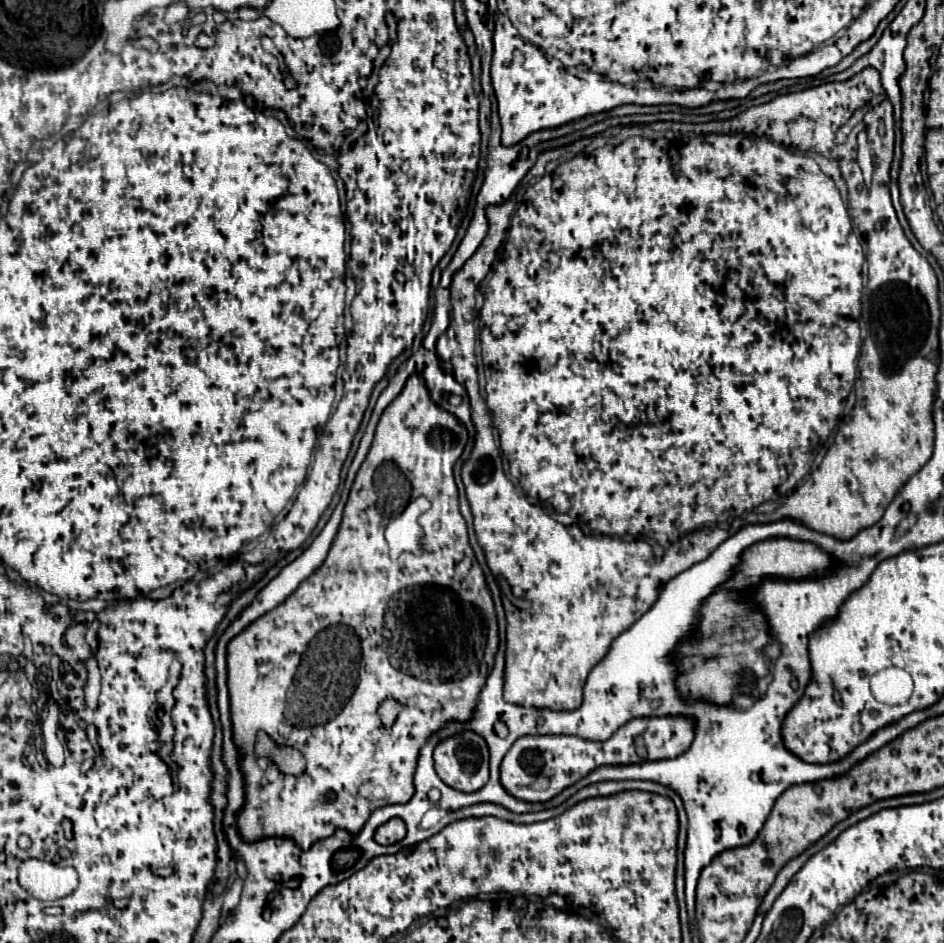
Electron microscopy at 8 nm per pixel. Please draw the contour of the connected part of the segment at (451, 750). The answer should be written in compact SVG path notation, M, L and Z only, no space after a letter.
M462 732L460 736L442 740L434 750L434 766L438 776L454 790L460 792L476 792L488 780L488 748L482 736L474 732Z

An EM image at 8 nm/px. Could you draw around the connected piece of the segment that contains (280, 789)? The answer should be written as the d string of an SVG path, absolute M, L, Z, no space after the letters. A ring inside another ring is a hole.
M412 374L406 380L404 390L388 404L378 422L372 448L356 474L340 530L330 546L326 562L310 578L306 578L298 590L284 600L284 604L254 620L244 628L244 632L228 642L226 664L230 670L228 692L232 736L240 754L239 767L244 774L246 794L246 802L238 812L236 822L244 842L292 838L296 846L306 852L314 842L332 836L338 828L356 836L374 810L388 804L406 804L414 796L418 754L428 742L430 734L442 728L446 722L472 720L478 696L486 682L486 678L474 674L480 674L482 666L484 670L492 668L500 638L494 602L478 562L472 560L468 576L462 582L454 580L456 564L462 562L462 558L472 550L466 522L458 508L458 488L452 474L456 460L464 452L466 440L466 426L430 398L420 374ZM418 496L428 496L432 502L432 508L420 516L420 526L426 534L426 552L422 556L404 554L400 560L392 562L388 556L385 529L390 520L396 518L406 504ZM382 636L388 656L382 648ZM388 658L394 668L412 676L394 670ZM414 676L422 680L430 678L432 684L414 680ZM256 694L266 694L266 702L260 702L260 710L256 706ZM386 698L404 702L404 710L392 724L390 732L384 730L378 718L378 708ZM258 730L266 730L266 734L280 746L298 748L306 758L304 774L282 774L267 757L256 756Z

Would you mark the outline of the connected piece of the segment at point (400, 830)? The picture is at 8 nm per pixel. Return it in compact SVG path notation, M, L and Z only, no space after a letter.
M394 818L394 820L388 820L386 824L382 824L378 830L376 830L376 836L374 840L382 846L390 846L390 844L396 844L400 842L402 838L406 836L406 826L402 820Z

